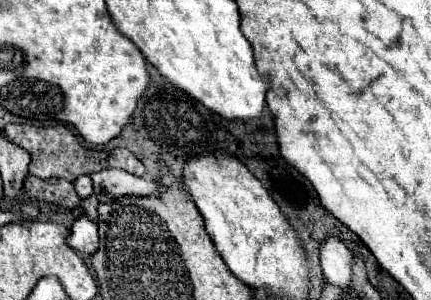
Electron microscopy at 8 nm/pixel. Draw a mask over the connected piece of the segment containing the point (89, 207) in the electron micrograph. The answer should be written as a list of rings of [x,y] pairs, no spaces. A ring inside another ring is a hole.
[[[93,195],[87,197],[87,199],[81,199],[81,203],[79,203],[79,207],[83,209],[83,213],[85,213],[91,221],[97,219],[97,205],[99,205],[99,201],[97,201]]]

